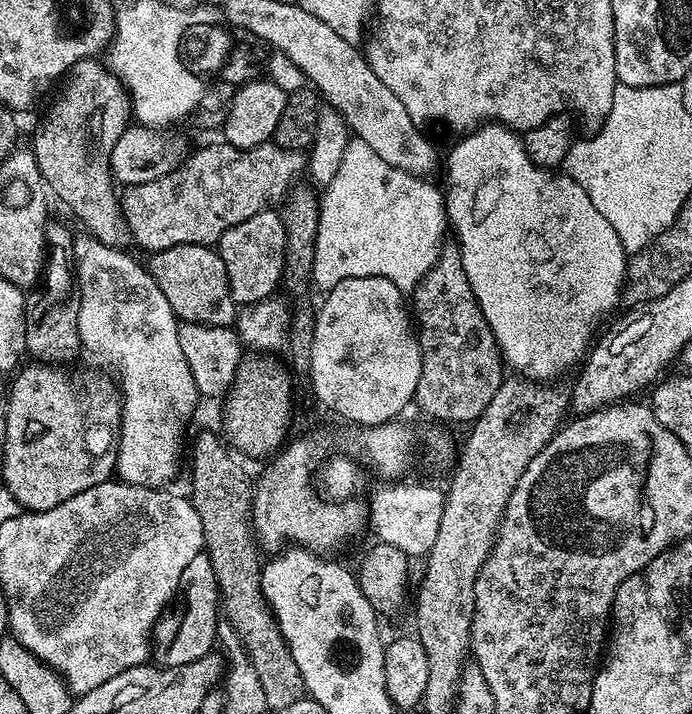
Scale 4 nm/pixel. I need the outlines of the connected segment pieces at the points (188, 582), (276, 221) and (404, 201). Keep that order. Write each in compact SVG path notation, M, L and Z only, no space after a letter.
M207 551L194 554L194 558L190 558L190 566L186 566L180 579L178 604L179 600L184 612L165 611L152 630L154 660L156 656L155 663L161 668L186 666L186 662L198 662L198 658L209 655L217 647L216 631L222 623L220 587L214 578L214 566Z
M269 210L230 226L222 234L218 251L222 262L226 262L226 278L230 282L230 294L237 306L261 304L269 299L285 275L284 255L286 254L286 226L284 217L279 211Z
M349 139L337 173L319 197L319 233L310 277L313 286L315 284L322 292L327 292L347 278L380 276L394 282L400 291L415 289L440 257L442 246L439 240L447 229L443 191L430 181L390 166L361 139Z

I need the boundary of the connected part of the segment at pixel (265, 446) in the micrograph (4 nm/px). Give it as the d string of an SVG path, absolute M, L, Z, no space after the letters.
M250 356L241 361L236 371L235 380L225 396L224 428L225 437L235 451L242 451L248 456L264 456L275 453L286 441L286 434L291 420L294 420L294 387L292 388L291 373L282 368L281 364L270 356Z

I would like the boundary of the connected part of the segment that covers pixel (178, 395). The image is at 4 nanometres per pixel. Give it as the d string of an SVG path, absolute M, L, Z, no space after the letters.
M80 234L75 237L70 249L70 256L74 261L74 284L78 289L80 298L78 330L82 334L82 344L85 349L97 348L98 351L104 352L105 358L113 360L113 362L116 363L117 370L120 371L120 376L118 375L118 387L122 393L122 407L120 409L120 426L116 446L115 475L126 484L146 486L147 488L164 488L165 486L171 485L168 483L176 476L176 467L180 464L180 439L184 436L184 423L187 422L188 415L196 408L198 393L196 383L194 382L194 374L190 372L190 366L186 362L186 354L182 354L182 342L178 338L180 324L177 321L174 310L170 310L170 302L166 302L166 294L162 294L162 290L158 290L158 282L154 282L154 278L149 274L147 267L145 267L141 261L139 264L134 257L127 256L128 254L127 251L111 248L102 242L93 240L92 237L87 234Z

